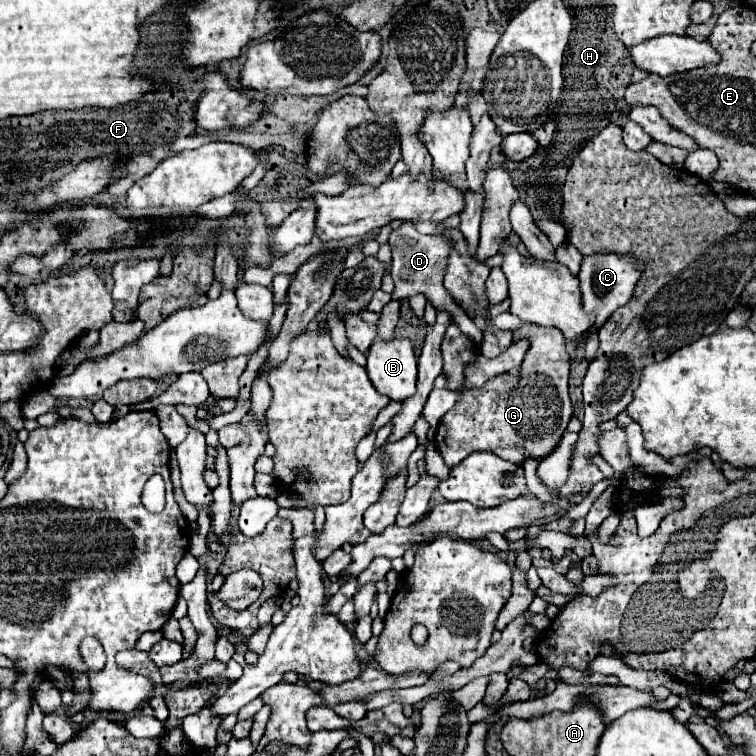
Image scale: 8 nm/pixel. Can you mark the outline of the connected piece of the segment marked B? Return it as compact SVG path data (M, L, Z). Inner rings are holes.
M375 341L367 353L367 373L373 387L391 401L405 401L415 395L417 359L411 341Z

